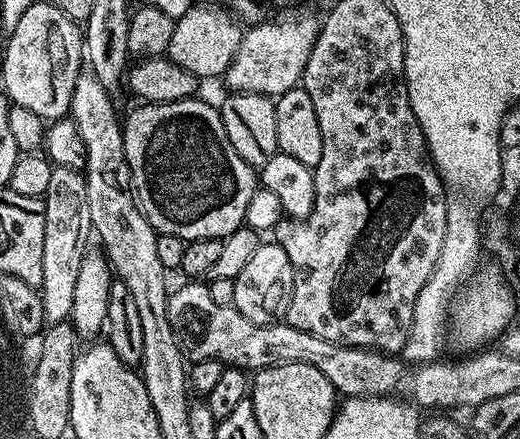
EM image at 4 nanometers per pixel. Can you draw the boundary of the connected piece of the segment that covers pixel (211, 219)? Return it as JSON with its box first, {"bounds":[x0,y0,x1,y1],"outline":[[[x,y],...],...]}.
{"bounds":[124,101,255,241],"outline":[[[182,101],[180,103],[145,105],[141,106],[142,108],[135,108],[129,116],[124,116],[125,160],[129,162],[131,183],[137,186],[137,193],[135,192],[136,202],[139,204],[142,214],[145,215],[147,221],[153,226],[158,235],[174,235],[175,238],[182,241],[190,241],[189,239],[214,239],[214,241],[220,241],[226,235],[239,230],[243,226],[247,205],[251,205],[251,197],[255,190],[255,184],[253,184],[253,179],[255,183],[255,171],[247,161],[243,161],[243,157],[239,157],[239,153],[235,153],[235,149],[225,132],[220,110],[216,106],[212,107],[209,103],[193,102]]]}

